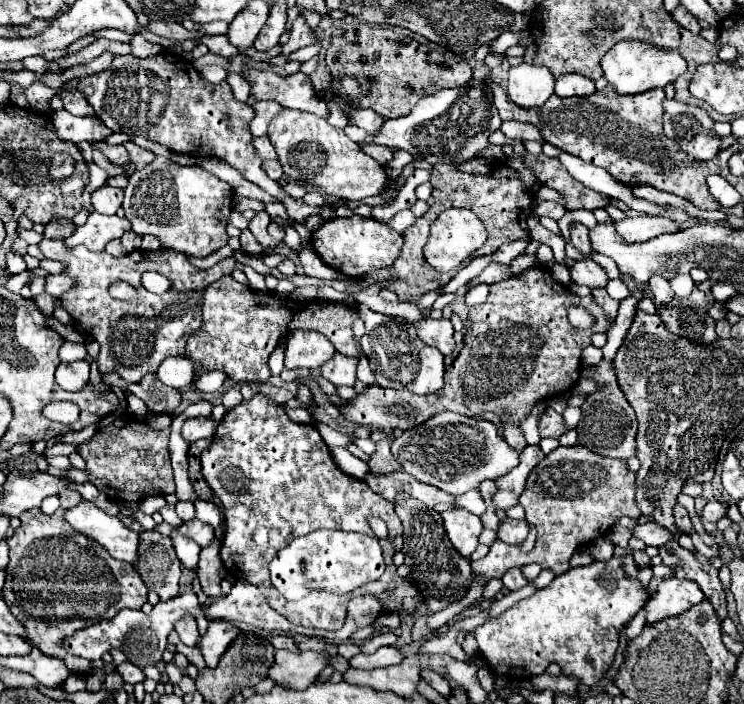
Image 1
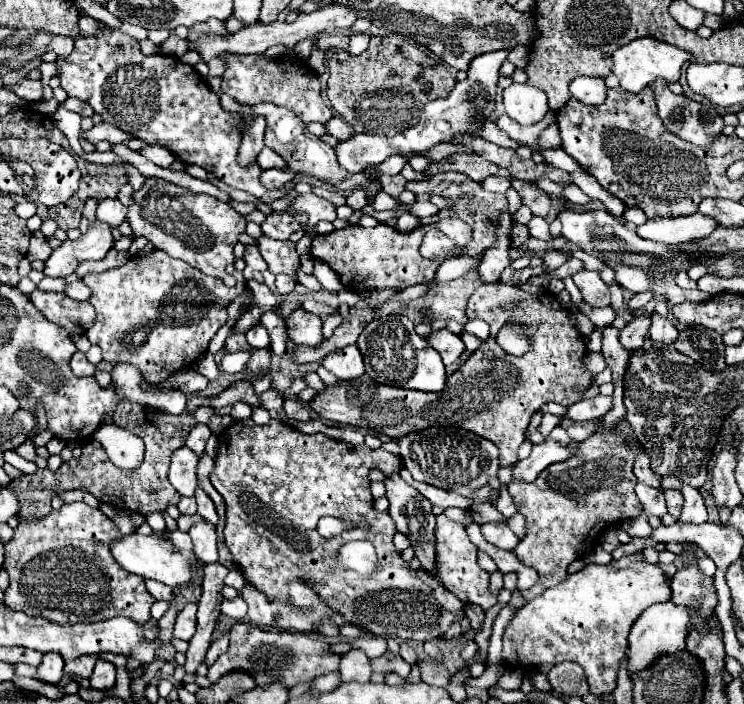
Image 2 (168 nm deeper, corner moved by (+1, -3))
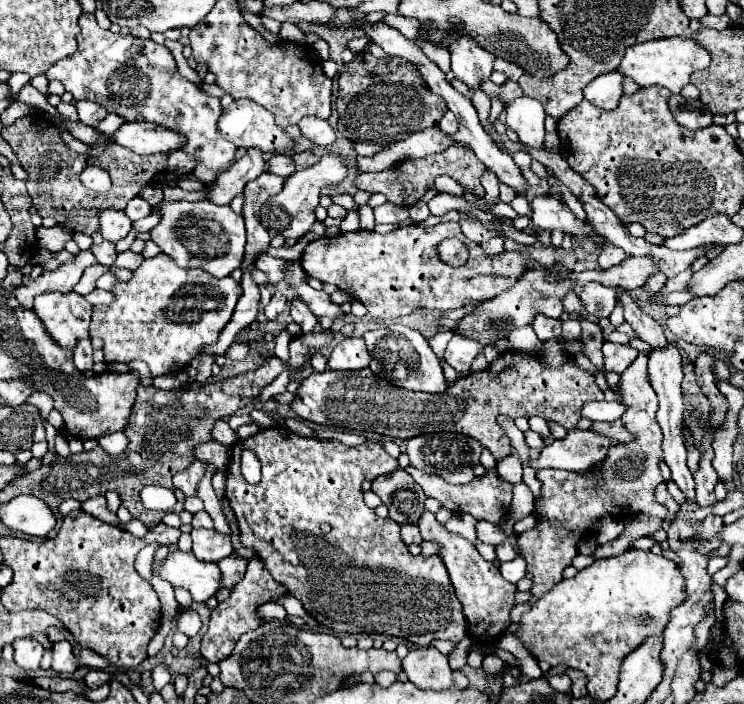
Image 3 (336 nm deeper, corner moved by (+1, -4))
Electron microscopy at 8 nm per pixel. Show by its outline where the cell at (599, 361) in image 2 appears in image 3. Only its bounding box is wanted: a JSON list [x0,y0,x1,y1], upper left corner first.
[602,342,638,374]

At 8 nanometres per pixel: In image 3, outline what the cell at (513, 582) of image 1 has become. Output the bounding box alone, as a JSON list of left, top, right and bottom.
[500,556,526,584]

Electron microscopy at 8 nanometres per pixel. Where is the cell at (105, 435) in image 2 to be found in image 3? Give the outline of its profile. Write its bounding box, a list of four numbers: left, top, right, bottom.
[98,432,128,458]

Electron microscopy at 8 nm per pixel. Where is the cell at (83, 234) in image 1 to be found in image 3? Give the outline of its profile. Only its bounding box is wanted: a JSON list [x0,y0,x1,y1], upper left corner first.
[14,250,98,308]

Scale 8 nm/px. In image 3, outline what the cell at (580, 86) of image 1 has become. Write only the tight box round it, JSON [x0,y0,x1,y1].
[584,72,622,110]

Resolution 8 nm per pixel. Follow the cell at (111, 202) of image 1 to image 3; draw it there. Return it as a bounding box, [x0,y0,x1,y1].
[98,210,132,242]

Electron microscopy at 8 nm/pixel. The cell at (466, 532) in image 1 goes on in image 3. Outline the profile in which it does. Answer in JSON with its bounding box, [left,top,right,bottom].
[418,510,516,642]

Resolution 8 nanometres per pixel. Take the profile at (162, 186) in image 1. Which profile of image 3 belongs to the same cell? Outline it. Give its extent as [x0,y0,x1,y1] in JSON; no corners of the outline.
[150,200,246,278]

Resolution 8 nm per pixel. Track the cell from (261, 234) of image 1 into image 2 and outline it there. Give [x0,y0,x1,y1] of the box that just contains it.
[258,235,300,283]

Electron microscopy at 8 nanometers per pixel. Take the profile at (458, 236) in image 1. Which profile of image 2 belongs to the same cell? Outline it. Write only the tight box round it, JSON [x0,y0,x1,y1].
[310,217,472,293]

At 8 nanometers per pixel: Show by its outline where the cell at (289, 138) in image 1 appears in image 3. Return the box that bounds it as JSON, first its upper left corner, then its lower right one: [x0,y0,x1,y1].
[218,100,296,152]

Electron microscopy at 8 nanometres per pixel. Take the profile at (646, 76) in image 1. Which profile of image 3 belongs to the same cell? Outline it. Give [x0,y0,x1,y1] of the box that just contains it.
[618,38,710,94]

